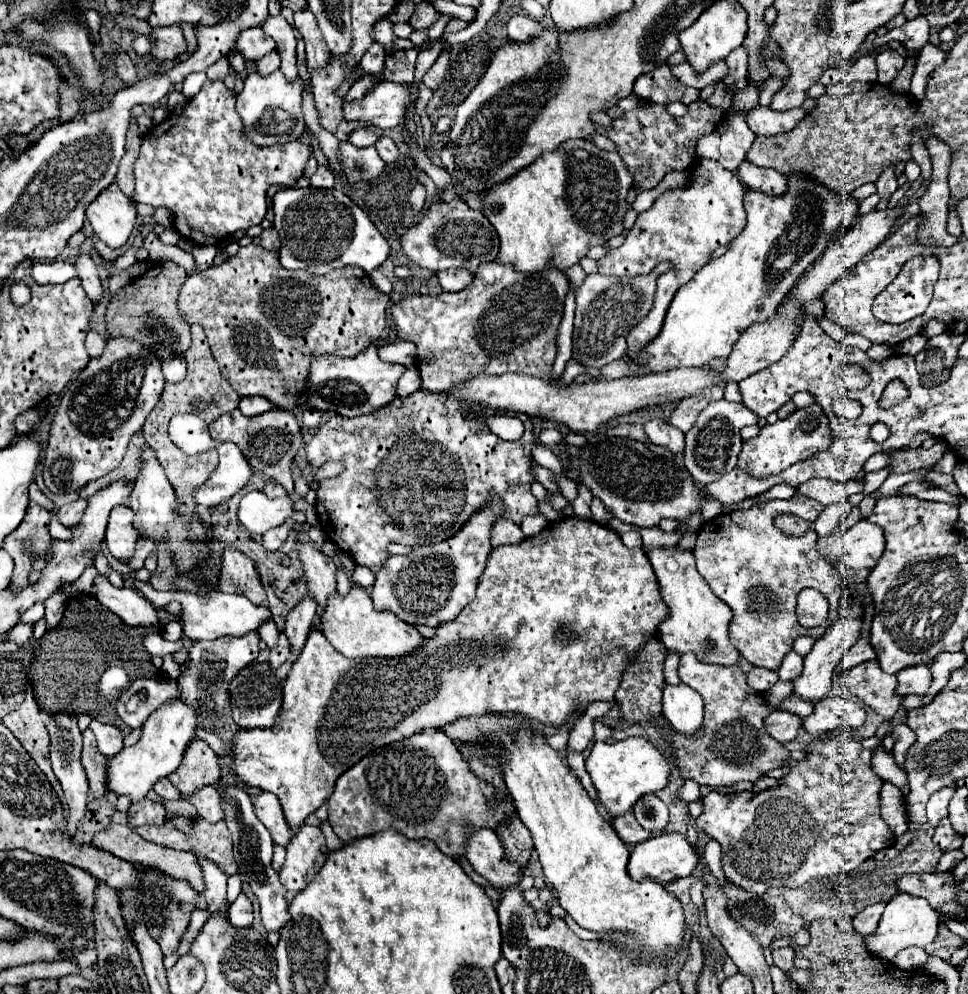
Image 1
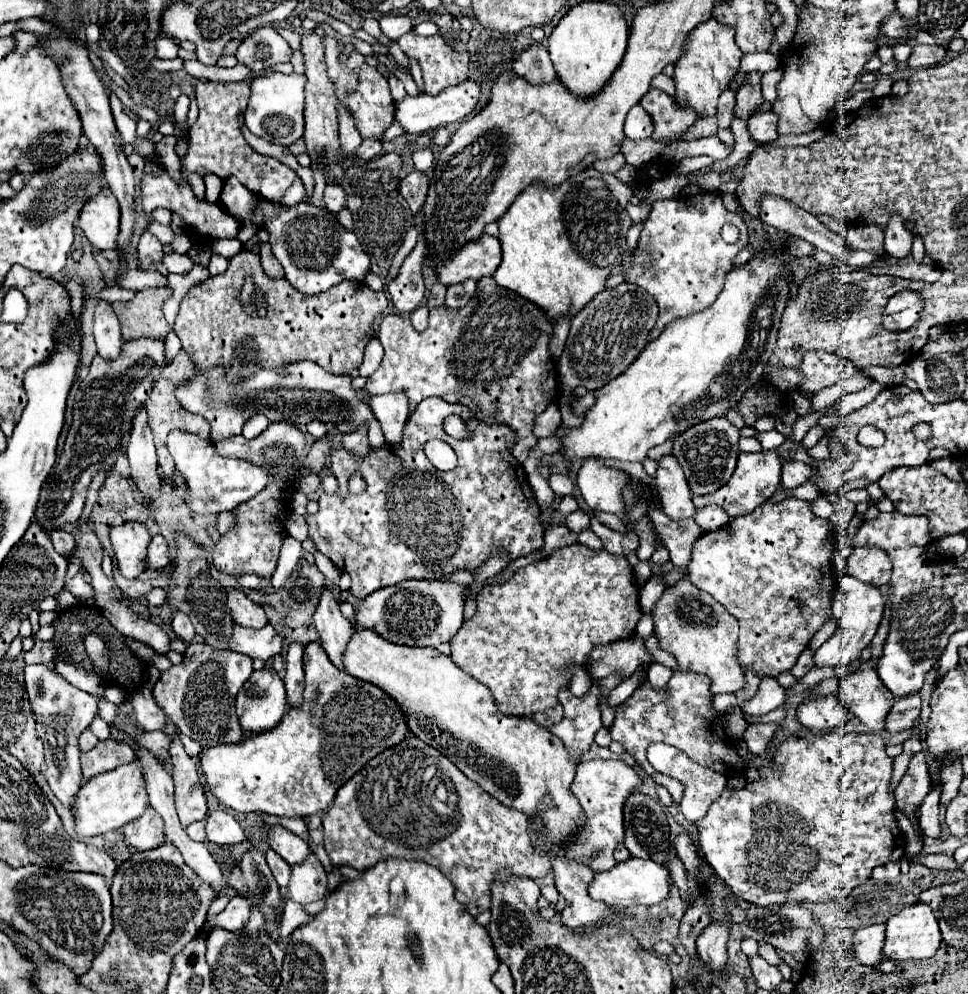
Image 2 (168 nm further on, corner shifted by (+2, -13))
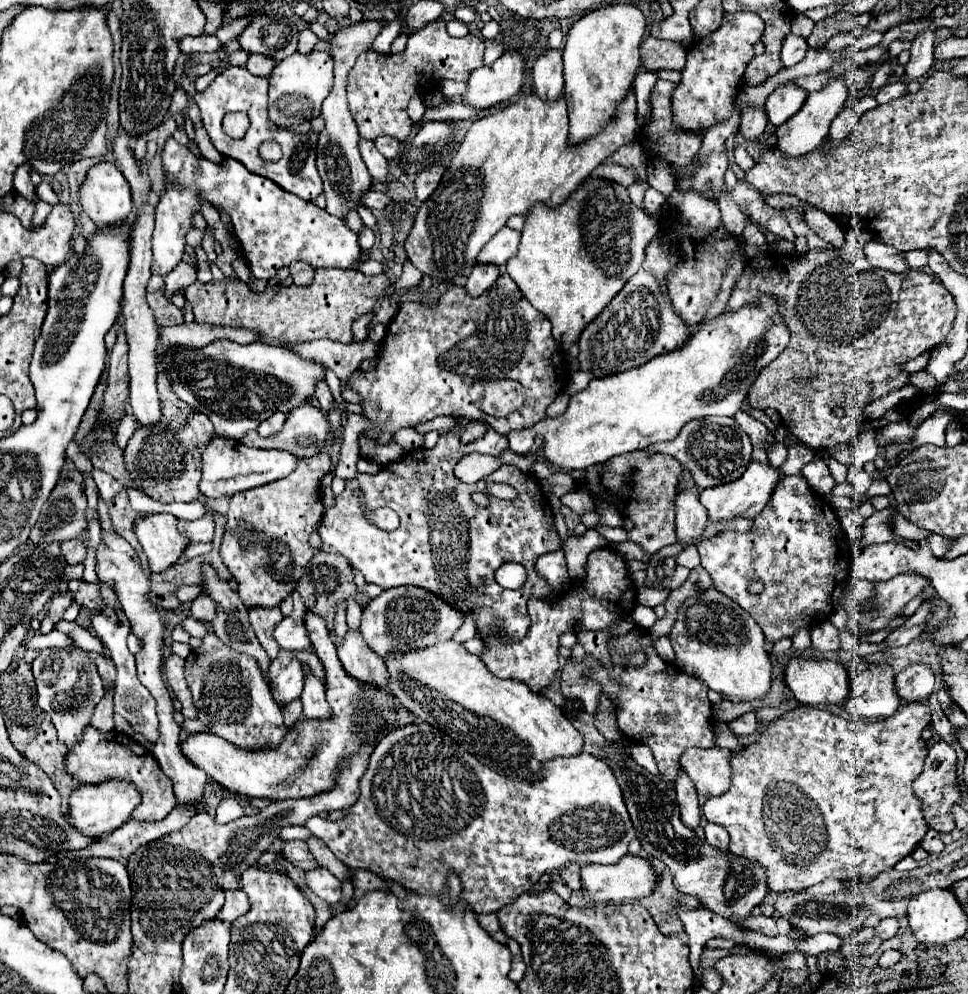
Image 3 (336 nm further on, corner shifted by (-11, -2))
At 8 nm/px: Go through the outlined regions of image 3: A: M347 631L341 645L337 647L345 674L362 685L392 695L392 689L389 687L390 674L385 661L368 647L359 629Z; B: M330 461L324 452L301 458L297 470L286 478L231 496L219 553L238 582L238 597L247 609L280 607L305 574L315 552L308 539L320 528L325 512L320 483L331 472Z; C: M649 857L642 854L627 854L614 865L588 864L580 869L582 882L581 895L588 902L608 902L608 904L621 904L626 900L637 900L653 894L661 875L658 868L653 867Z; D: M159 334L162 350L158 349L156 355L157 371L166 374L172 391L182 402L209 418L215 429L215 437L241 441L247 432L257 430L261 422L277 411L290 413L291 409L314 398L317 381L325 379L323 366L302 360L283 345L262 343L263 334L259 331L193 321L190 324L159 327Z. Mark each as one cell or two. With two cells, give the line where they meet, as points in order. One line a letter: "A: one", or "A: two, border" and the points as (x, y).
A: one
B: one
C: one
D: two, border (260, 341), (243, 344), (222, 338), (211, 341), (203, 347), (171, 346), (162, 349)

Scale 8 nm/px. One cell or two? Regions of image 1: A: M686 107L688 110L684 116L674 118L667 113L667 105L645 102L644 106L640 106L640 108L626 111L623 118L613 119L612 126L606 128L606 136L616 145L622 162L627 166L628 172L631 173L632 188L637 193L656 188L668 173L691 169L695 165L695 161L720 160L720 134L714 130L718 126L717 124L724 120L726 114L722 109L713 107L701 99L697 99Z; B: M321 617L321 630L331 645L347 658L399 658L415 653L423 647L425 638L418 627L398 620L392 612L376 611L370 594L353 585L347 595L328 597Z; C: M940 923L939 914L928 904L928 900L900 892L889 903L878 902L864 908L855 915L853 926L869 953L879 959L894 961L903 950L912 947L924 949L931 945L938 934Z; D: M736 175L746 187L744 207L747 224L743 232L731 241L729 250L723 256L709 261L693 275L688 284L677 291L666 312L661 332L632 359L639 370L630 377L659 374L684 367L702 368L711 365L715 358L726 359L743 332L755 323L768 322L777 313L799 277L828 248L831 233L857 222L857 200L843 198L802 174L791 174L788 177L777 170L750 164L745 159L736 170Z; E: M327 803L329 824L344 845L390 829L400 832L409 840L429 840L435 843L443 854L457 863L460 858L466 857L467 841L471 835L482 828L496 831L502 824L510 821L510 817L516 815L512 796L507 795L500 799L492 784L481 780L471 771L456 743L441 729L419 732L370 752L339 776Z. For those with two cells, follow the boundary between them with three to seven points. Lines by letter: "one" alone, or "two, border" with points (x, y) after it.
A: two, border (713, 132), (705, 134), (696, 143), (694, 152), (696, 160)
B: one
C: two, border (886, 903), (877, 927), (866, 938), (865, 943)
D: two, border (788, 177), (787, 188), (781, 195), (768, 195), (756, 189), (746, 189)
E: one

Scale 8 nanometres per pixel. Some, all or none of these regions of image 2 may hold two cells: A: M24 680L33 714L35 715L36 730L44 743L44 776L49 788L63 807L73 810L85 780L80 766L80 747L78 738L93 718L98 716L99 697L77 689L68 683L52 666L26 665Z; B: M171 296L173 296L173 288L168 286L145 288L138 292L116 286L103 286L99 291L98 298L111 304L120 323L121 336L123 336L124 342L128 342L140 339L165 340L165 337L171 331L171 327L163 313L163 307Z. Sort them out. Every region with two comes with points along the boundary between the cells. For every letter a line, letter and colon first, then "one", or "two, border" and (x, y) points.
A: one
B: two, border (136, 294), (128, 300), (117, 300), (111, 304)

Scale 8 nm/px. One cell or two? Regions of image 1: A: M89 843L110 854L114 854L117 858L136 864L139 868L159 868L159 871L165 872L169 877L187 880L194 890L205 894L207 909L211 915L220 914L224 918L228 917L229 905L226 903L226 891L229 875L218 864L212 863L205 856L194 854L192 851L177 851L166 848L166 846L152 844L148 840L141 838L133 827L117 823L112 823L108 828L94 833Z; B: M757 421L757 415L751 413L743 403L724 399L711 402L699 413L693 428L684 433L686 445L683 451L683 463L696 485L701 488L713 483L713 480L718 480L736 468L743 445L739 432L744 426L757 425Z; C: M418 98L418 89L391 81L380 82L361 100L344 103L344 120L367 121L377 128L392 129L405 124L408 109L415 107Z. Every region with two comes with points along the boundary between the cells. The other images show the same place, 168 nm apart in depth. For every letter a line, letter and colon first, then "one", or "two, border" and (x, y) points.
A: two, border (196, 854), (196, 860), (202, 873), (203, 892)
B: one
C: one

